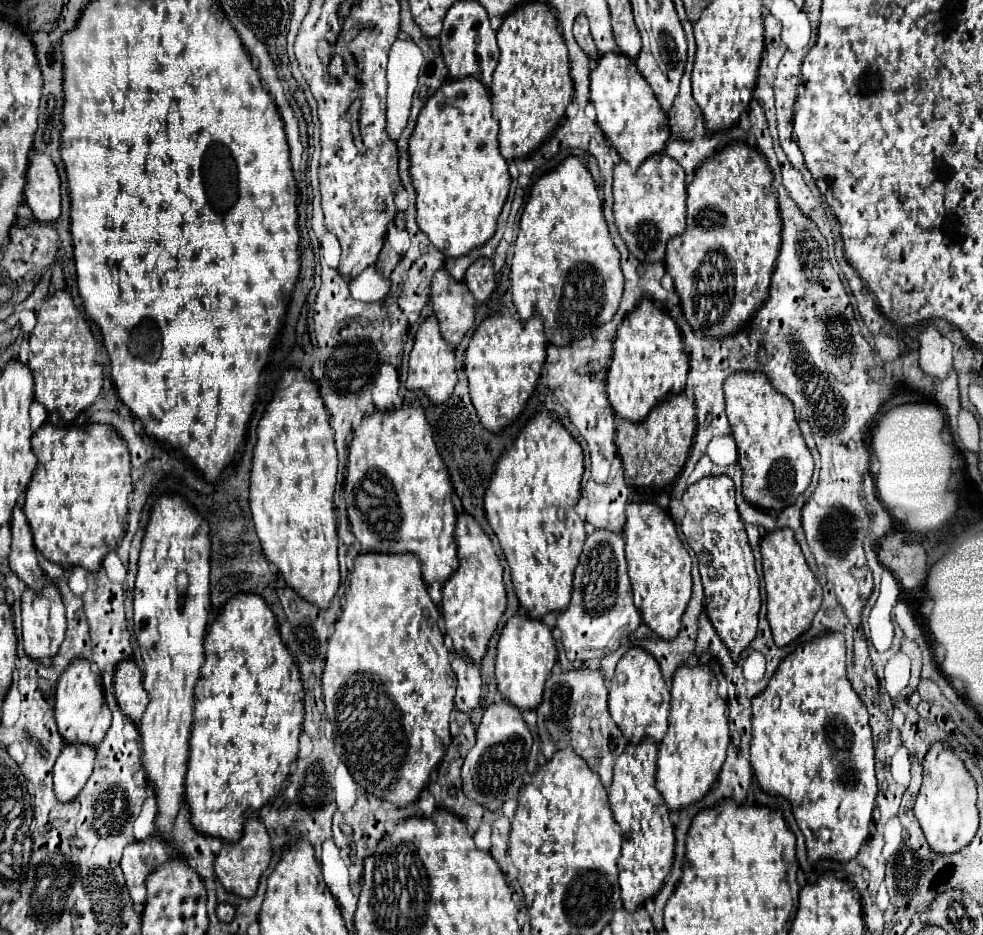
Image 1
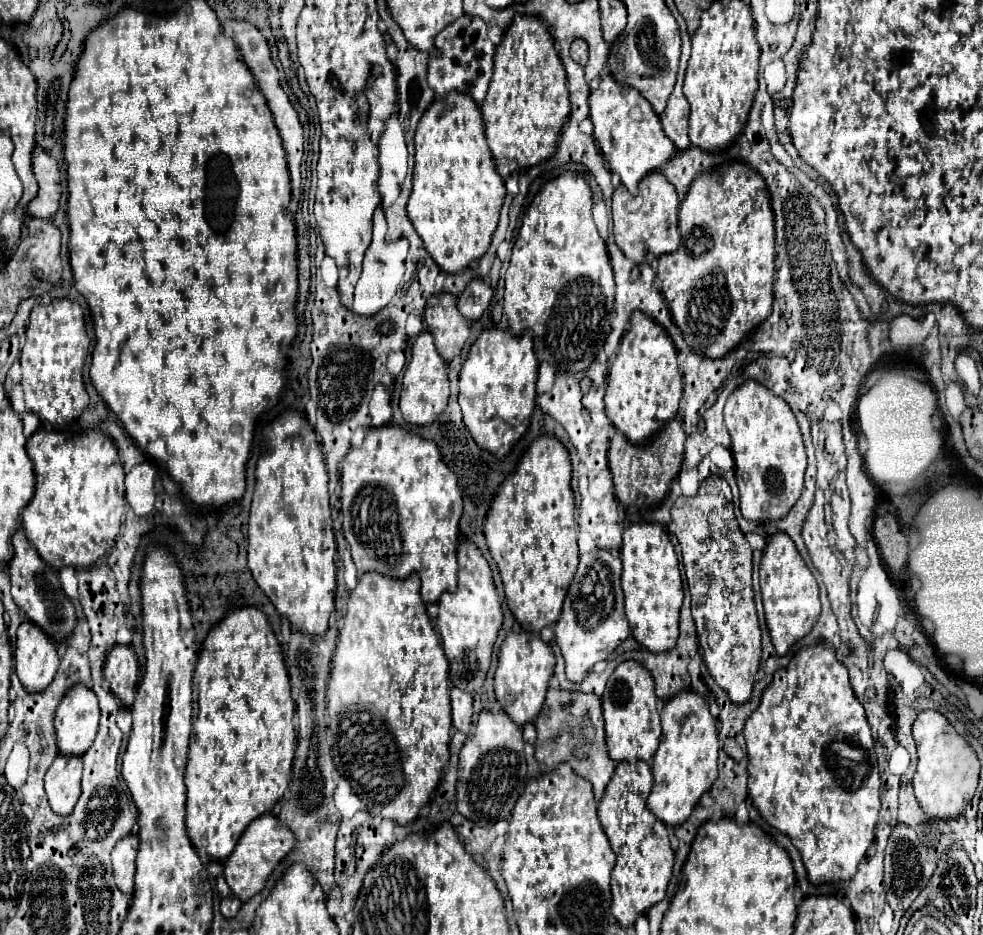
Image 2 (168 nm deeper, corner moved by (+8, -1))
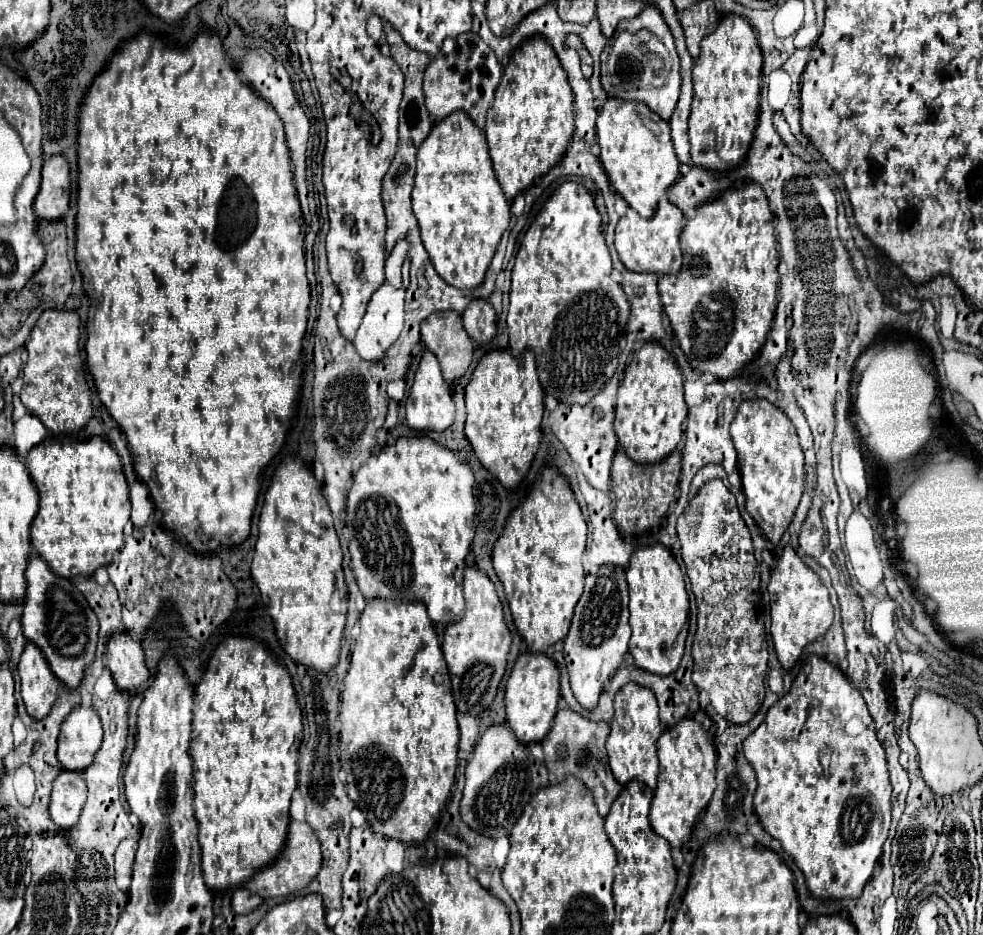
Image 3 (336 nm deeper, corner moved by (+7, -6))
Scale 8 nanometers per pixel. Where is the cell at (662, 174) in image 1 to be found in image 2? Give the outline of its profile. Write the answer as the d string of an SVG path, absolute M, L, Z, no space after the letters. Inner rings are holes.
M651 172L639 184L639 194L633 200L621 204L619 190L613 196L613 234L619 250L625 258L633 260L635 264L649 264L663 254L671 254L679 248L681 236L677 226L677 210L679 210L679 196L675 186L661 172Z

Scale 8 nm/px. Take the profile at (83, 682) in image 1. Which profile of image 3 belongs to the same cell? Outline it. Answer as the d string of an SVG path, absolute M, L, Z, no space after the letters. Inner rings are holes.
M78 705L60 727L58 761L64 769L86 769L102 743L102 721L92 707Z

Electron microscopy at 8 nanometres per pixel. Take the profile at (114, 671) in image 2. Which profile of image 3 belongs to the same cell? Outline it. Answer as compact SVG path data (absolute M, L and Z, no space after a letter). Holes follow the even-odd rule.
M128 633L114 635L108 641L104 663L110 669L114 683L120 691L134 693L150 679L150 673L144 663L142 645L134 641Z

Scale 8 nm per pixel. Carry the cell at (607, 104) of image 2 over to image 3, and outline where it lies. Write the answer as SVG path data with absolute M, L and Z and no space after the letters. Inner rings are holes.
M608 97L598 111L596 139L600 145L600 161L616 191L640 215L652 217L658 201L666 195L666 189L680 177L680 161L672 149L670 125L642 101Z

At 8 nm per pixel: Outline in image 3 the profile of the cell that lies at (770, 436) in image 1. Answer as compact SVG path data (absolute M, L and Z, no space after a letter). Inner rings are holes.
M752 399L740 403L730 425L730 435L738 451L746 511L762 529L764 537L770 543L778 543L794 517L804 491L804 455L796 429L782 409L766 399Z

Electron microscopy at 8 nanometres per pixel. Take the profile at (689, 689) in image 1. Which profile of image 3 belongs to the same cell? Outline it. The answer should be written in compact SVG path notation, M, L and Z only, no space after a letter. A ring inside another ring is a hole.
M684 717L678 725L672 725L670 729L666 729L658 739L658 759L660 759L660 773L658 773L654 799L650 805L650 827L660 837L668 839L672 847L682 847L688 843L692 835L692 827L698 813L708 805L716 789L716 749L708 737L708 731L696 719Z

